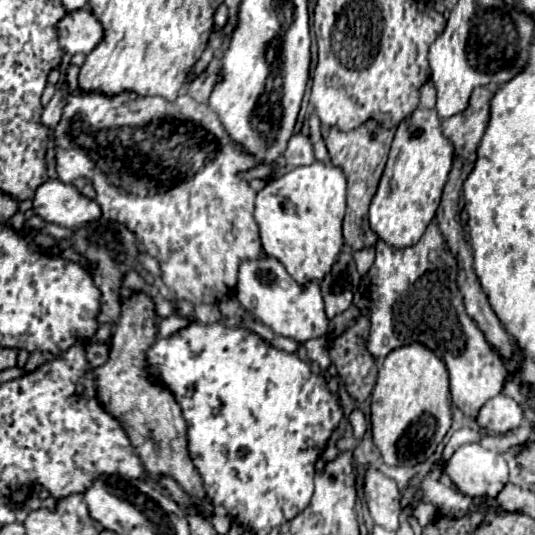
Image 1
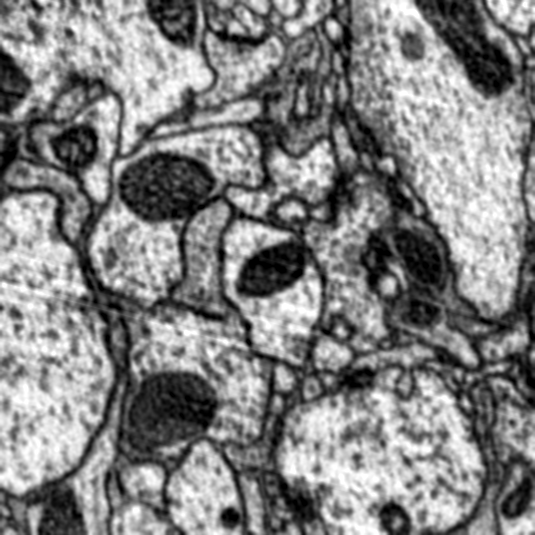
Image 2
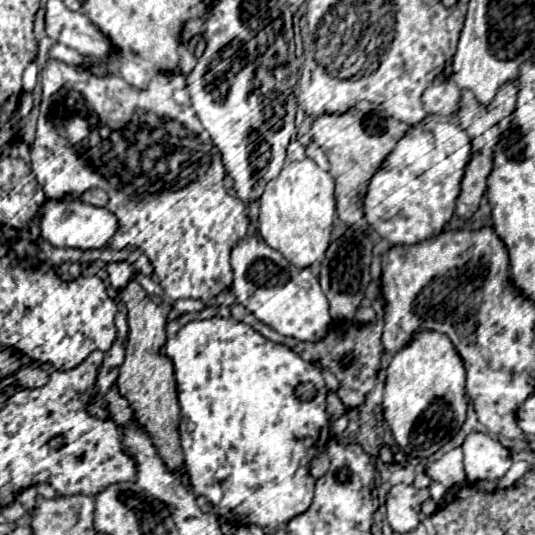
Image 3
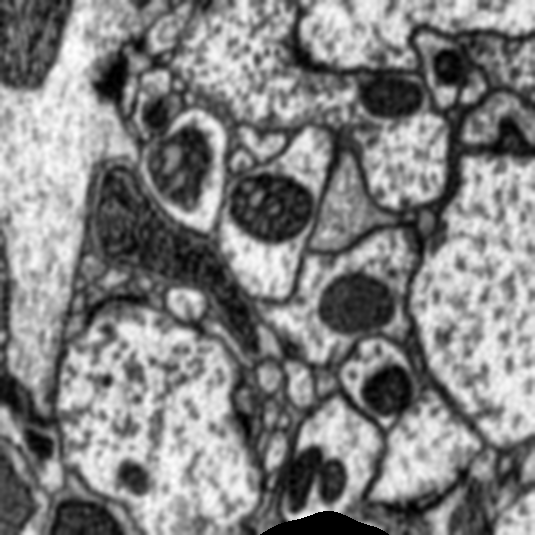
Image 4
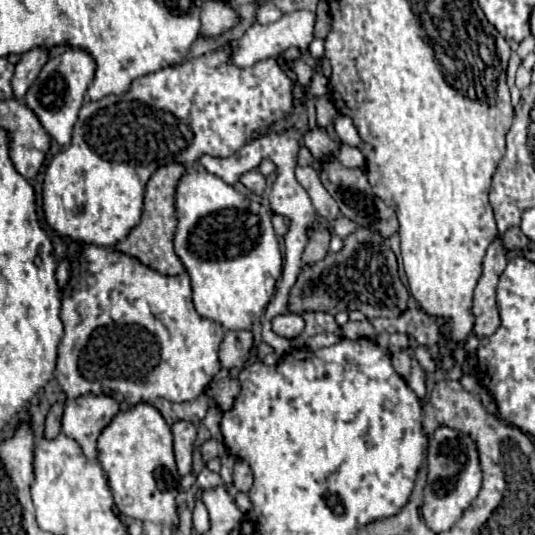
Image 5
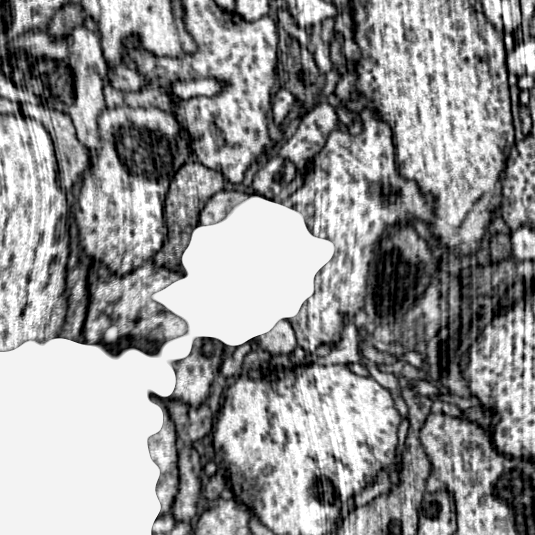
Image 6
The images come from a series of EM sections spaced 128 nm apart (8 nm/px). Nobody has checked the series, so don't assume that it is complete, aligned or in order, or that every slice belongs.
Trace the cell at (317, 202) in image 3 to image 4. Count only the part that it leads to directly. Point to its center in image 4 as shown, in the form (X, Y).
(268, 213)

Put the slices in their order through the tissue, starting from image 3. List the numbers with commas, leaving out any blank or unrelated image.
3, 1, 6, 2, 5, 4

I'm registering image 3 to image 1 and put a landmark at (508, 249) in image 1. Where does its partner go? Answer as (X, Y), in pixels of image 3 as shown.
(534, 262)

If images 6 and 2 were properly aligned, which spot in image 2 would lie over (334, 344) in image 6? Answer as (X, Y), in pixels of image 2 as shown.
(392, 334)

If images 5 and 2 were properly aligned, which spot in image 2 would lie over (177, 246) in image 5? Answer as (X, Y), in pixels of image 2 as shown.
(223, 296)

